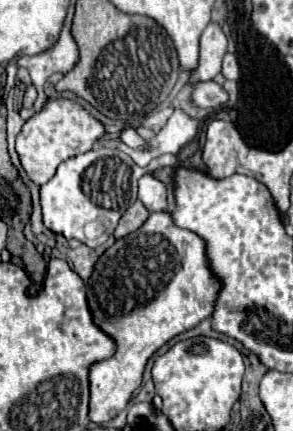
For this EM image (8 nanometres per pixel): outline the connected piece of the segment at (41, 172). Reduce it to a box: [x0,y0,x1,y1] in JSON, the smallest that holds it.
[16,98,104,184]

